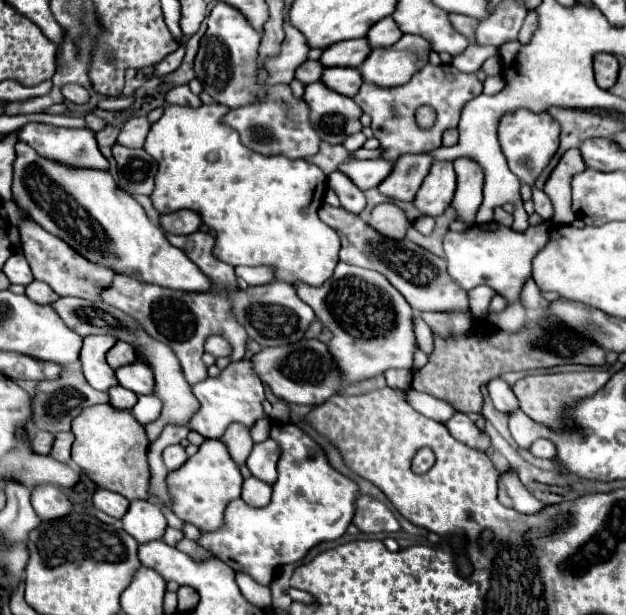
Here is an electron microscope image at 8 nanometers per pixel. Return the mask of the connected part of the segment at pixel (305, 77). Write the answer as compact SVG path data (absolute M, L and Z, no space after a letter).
M305 61L305 63L297 69L295 77L297 77L299 81L303 81L305 85L309 85L309 83L313 83L313 81L319 81L319 79L321 79L323 69L325 69L325 67L321 65L321 61Z

